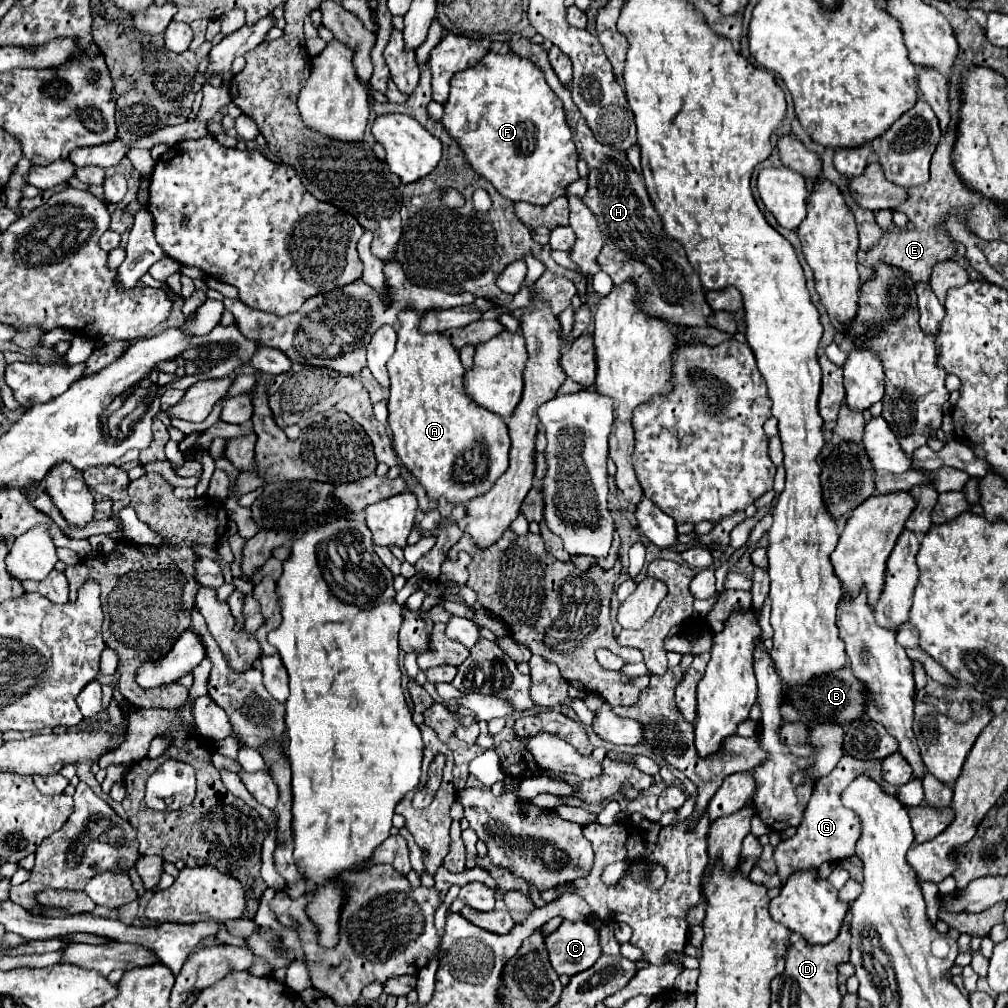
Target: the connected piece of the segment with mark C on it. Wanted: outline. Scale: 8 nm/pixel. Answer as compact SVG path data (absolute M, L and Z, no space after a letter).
M562 921L562 925L546 937L550 963L558 975L572 977L588 969L600 957L596 927L586 921Z

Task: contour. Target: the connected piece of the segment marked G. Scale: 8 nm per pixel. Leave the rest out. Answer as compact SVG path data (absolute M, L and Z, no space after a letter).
M844 755L842 761L836 765L836 769L830 775L816 781L812 797L810 797L810 801L806 805L806 811L804 811L804 819L798 825L796 835L792 839L780 841L774 847L774 863L778 867L780 881L786 881L786 877L794 871L820 867L826 861L840 861L840 859L846 859L846 857L854 855L854 845L860 837L860 825L858 825L858 817L854 817L854 813L850 809L844 809L844 805L840 801L840 795L858 773L870 773L890 795L896 795L896 787L886 785L882 781L878 759L862 761L862 759Z

